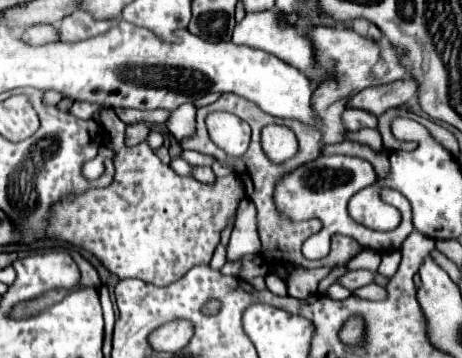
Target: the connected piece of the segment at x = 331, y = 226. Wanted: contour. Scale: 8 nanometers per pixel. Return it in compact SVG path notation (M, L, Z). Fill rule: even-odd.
M330 155L330 157L318 157L310 163L304 163L300 167L296 167L294 171L282 175L274 187L274 203L276 203L276 211L282 217L288 217L292 221L304 221L304 219L320 219L324 229L328 233L340 233L340 235L348 235L352 239L358 241L358 245L362 245L364 249L372 249L378 253L386 253L386 251L398 251L400 245L404 243L404 239L412 233L414 225L410 219L410 203L402 193L382 193L382 201L386 201L388 205L394 205L400 215L402 221L394 231L372 231L360 223L356 223L350 215L348 215L348 201L352 195L356 195L360 189L370 187L376 183L376 171L372 167L372 163L358 159L358 157L346 157L346 155Z

